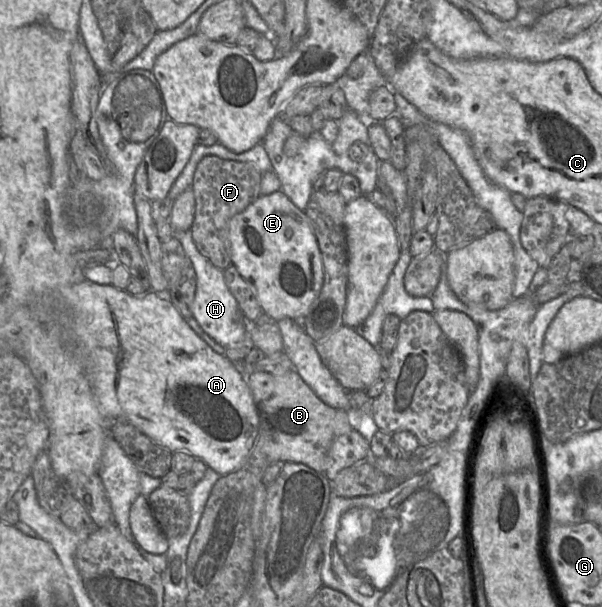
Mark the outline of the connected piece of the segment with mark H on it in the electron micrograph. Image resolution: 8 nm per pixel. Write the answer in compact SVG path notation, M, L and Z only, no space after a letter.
M173 231L179 240L186 256L190 259L196 274L196 289L192 303L192 314L202 330L215 342L224 348L241 346L254 347L248 340L250 324L254 323L245 318L236 299L229 291L223 270L217 268L195 246L191 231Z

